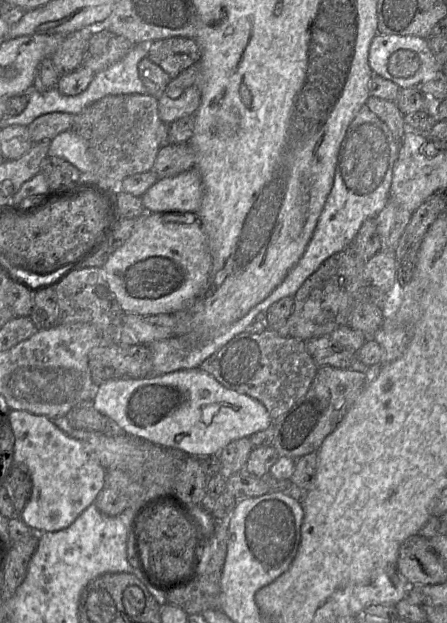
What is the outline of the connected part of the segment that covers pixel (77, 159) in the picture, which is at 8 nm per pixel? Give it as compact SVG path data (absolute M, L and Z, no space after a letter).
M73 129L59 133L51 140L48 156L64 158L82 175L94 174L94 159L87 141Z

